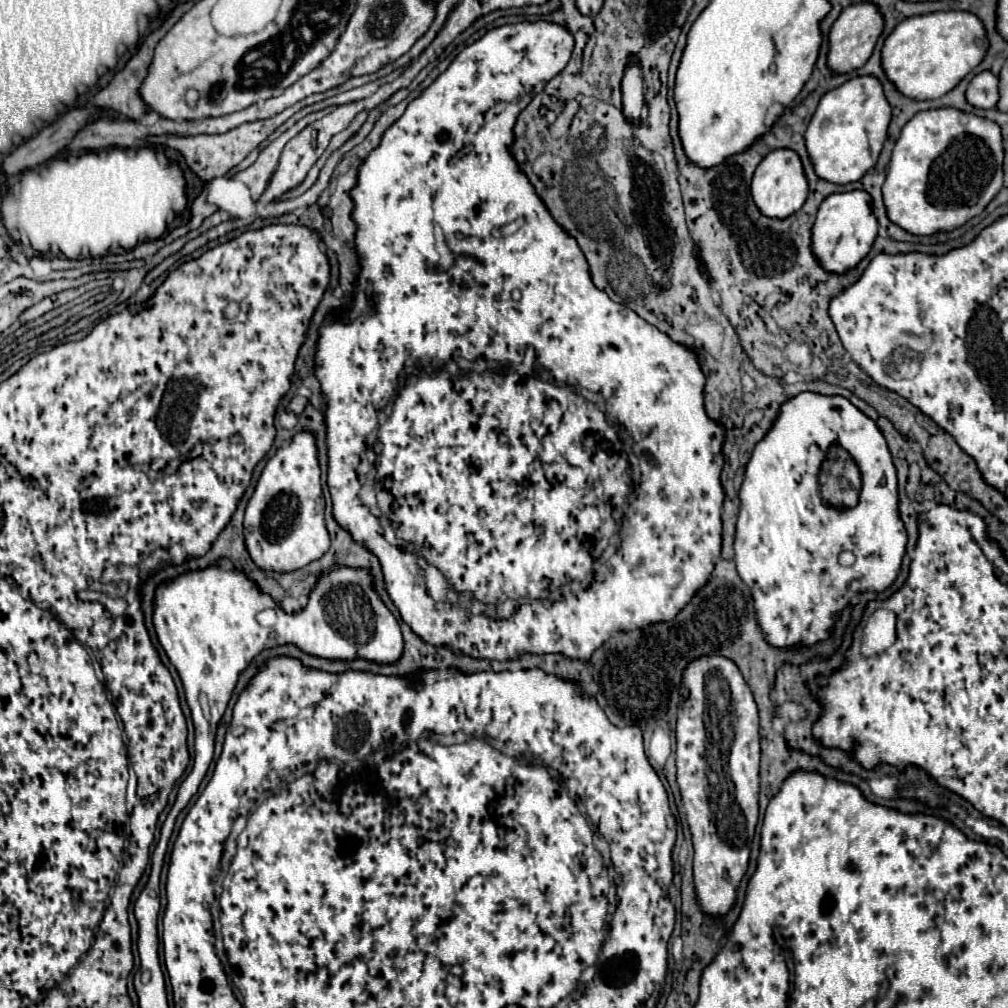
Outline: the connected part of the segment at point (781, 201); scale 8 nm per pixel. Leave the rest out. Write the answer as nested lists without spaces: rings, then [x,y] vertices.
[[[792,150],[770,152],[758,164],[752,184],[750,184],[750,192],[752,192],[752,200],[758,206],[758,210],[768,218],[782,220],[782,218],[792,216],[796,210],[800,210],[802,204],[806,202],[806,196],[808,196],[808,182],[806,182],[804,168],[802,168],[798,154]]]

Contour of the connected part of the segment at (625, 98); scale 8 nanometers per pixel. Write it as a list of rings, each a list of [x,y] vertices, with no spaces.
[[[630,64],[626,68],[624,80],[622,80],[622,102],[624,102],[624,112],[626,118],[632,122],[638,122],[642,116],[644,108],[644,80],[638,64]]]

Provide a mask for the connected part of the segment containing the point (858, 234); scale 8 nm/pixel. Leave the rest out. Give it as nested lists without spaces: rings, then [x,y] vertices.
[[[862,190],[828,196],[820,208],[812,228],[812,252],[822,270],[832,274],[846,274],[854,270],[870,252],[878,234],[878,220],[870,208],[870,196]]]

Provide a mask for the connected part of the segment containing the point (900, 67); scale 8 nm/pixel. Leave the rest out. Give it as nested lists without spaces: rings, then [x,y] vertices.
[[[932,12],[902,20],[884,40],[882,68],[900,94],[912,100],[934,100],[950,92],[986,54],[986,32],[970,12]]]

